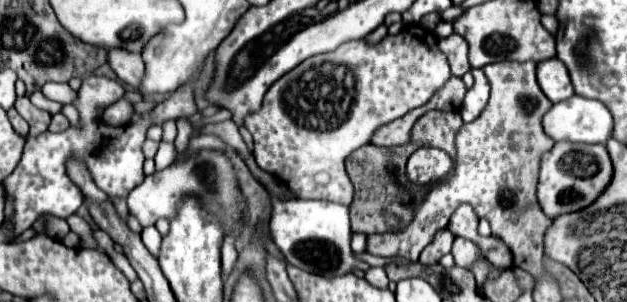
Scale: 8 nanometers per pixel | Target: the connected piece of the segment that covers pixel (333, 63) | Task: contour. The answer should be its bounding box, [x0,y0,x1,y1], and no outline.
[244,24,452,206]

